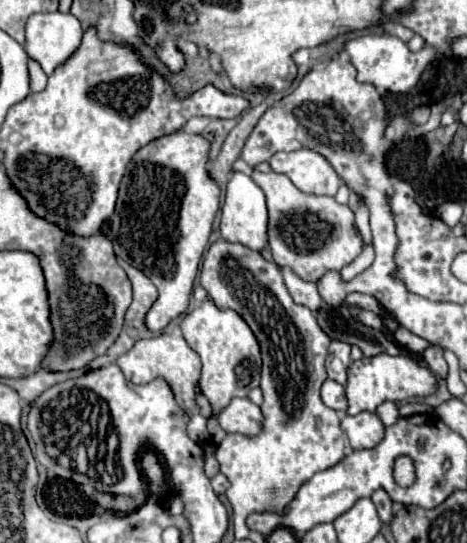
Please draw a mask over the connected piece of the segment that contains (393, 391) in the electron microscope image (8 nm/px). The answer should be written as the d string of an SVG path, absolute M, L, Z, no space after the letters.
M406 351L397 357L391 357L387 353L377 357L363 357L359 361L353 361L347 375L347 401L349 409L347 415L357 415L361 411L373 413L383 401L407 401L413 397L429 397L437 391L437 377L429 367L421 367L415 359Z

